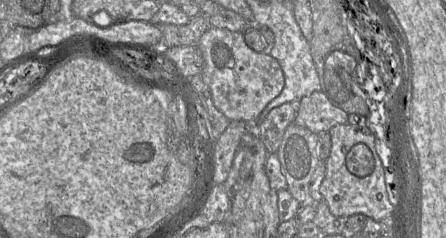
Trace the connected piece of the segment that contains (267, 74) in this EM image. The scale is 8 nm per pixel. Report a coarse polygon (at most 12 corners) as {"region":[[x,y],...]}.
{"region":[[210,27],[203,81],[230,121],[255,124],[284,88],[243,32]]}

